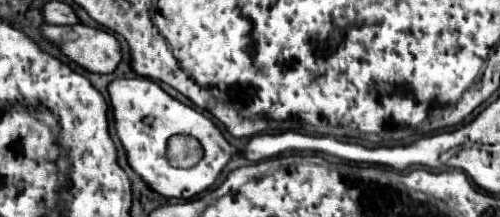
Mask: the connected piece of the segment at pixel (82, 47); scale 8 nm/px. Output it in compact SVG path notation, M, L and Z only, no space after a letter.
M44 24L40 34L58 50L80 64L82 68L98 74L112 74L120 62L120 44L114 34L106 30L88 28L82 24L74 26L52 26Z

